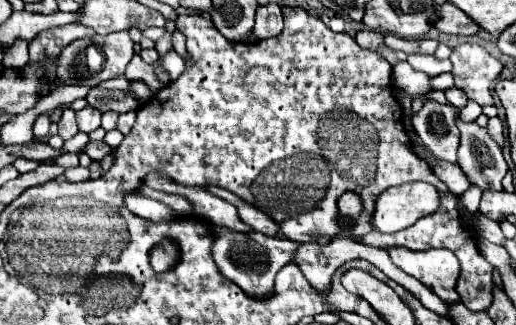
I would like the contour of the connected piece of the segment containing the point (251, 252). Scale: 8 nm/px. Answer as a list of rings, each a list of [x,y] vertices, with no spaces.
[[[209,226],[213,234],[213,258],[217,258],[217,268],[225,278],[235,282],[247,296],[253,298],[267,298],[273,294],[275,275],[285,264],[289,264],[295,256],[297,242],[289,238],[273,238],[267,234],[257,232],[235,232],[223,226]]]

